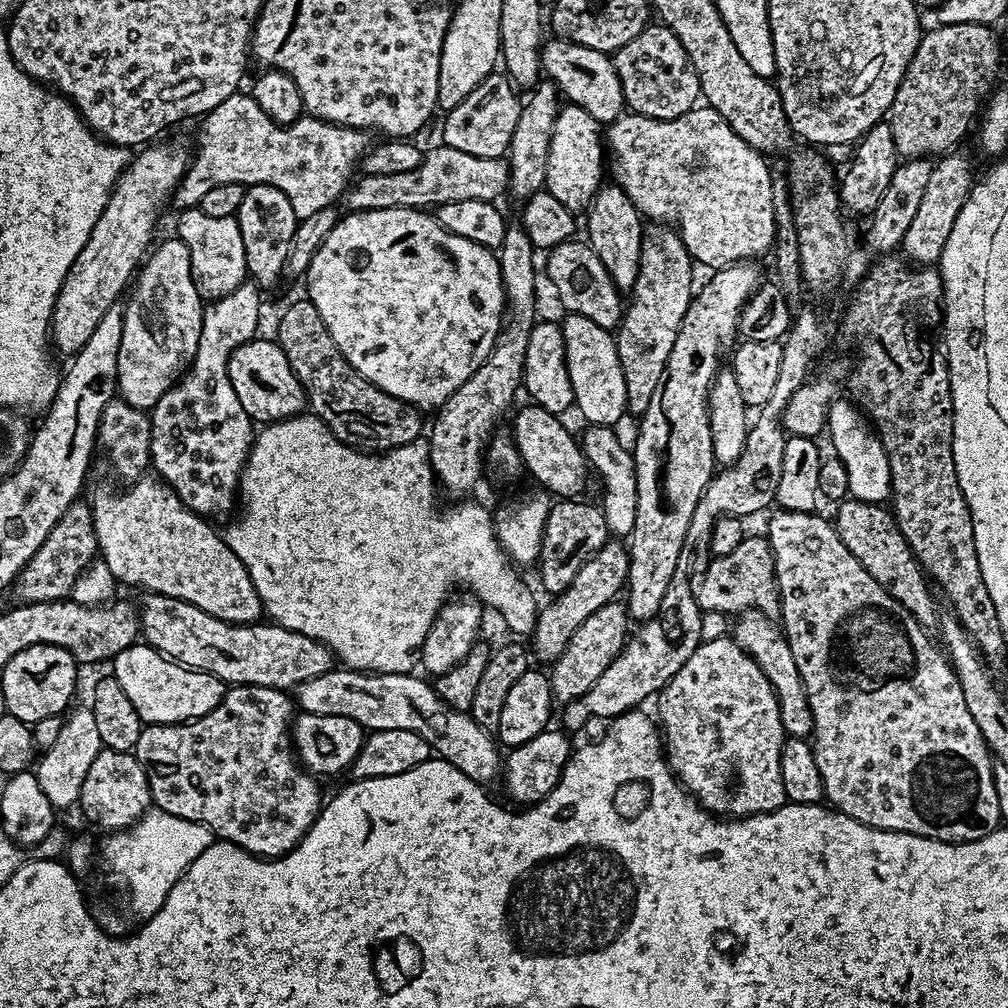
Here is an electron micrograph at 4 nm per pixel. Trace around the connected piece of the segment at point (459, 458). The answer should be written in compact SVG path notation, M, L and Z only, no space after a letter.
M519 226L509 227L504 233L504 242L498 249L500 277L504 283L506 319L491 354L450 394L450 398L435 413L436 421L430 424L427 433L428 460L432 464L432 475L439 487L444 488L452 498L464 498L479 482L484 472L484 449L497 427L500 415L512 404L512 399L522 388L526 342L532 327L538 323L536 316L536 264L532 261L534 249L530 238Z

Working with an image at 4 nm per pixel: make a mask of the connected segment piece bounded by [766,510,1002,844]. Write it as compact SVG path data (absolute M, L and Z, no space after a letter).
M776 510L772 514L766 539L772 546L772 557L776 562L782 631L790 646L790 654L794 654L794 663L798 666L798 674L802 678L810 702L814 727L814 755L820 781L824 783L827 803L835 811L868 824L871 828L880 828L884 832L905 832L931 840L941 840L947 844L964 844L967 840L986 838L986 834L990 834L1002 824L998 810L998 790L994 790L994 757L978 730L978 722L974 722L974 718L970 718L970 710L966 710L966 698L962 694L962 686L958 682L952 661L942 651L941 645L936 645L928 637L931 635L924 625L919 624L877 580L866 574L862 562L858 562L858 558L850 554L850 550L836 533L831 519L823 520L816 512Z

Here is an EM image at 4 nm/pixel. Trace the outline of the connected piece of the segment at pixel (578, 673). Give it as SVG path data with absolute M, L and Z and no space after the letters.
M618 600L607 603L604 607L590 614L582 626L571 635L566 650L551 665L552 672L549 673L549 680L552 686L553 699L560 704L580 697L590 690L606 670L606 666L614 660L627 644L630 631L630 617L625 605Z

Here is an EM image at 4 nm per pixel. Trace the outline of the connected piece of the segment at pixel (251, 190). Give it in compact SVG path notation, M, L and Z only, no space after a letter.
M253 184L245 187L242 206L236 212L235 218L242 230L242 246L246 250L248 276L261 289L267 290L285 275L284 264L287 262L288 251L291 250L298 225L294 206L290 206L290 198L286 198L282 190L265 184Z

